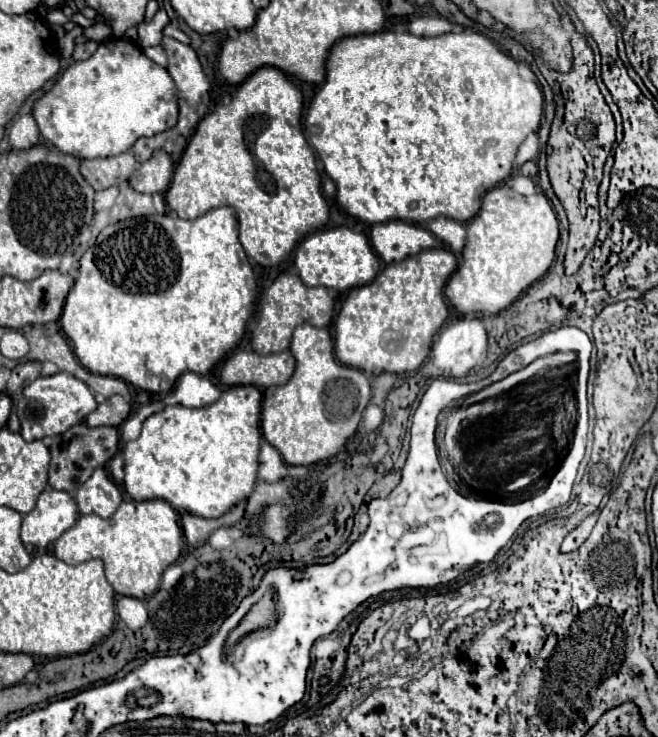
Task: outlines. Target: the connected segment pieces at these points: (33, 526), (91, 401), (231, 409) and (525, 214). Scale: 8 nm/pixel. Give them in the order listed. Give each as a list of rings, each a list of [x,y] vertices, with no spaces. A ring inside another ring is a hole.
[[[47,489],[39,495],[35,509],[23,517],[21,539],[25,545],[47,547],[71,529],[77,517],[77,503],[67,491]]]
[[[55,373],[51,377],[35,379],[17,403],[17,415],[21,421],[21,435],[25,441],[43,439],[49,435],[65,433],[69,427],[85,421],[85,417],[97,409],[97,401],[89,387],[69,373]]]
[[[187,371],[171,393],[143,405],[123,423],[121,437],[129,441],[125,445],[125,491],[135,501],[163,499],[175,509],[215,519],[251,495],[259,467],[261,393],[253,385],[240,385],[219,395],[221,391],[207,377]]]
[[[507,185],[483,197],[481,211],[467,223],[463,261],[445,287],[445,297],[461,313],[495,315],[507,309],[531,283],[541,279],[555,259],[559,223],[543,193],[525,197]]]

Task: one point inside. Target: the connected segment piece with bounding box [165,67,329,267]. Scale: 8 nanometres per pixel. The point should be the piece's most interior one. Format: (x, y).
(251, 155)

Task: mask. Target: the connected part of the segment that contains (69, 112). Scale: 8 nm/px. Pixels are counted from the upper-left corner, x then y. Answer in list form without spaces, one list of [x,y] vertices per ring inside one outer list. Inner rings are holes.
[[[123,39],[101,41],[89,59],[75,61],[33,107],[41,137],[79,159],[125,153],[137,139],[171,129],[177,115],[177,89],[167,69]]]

